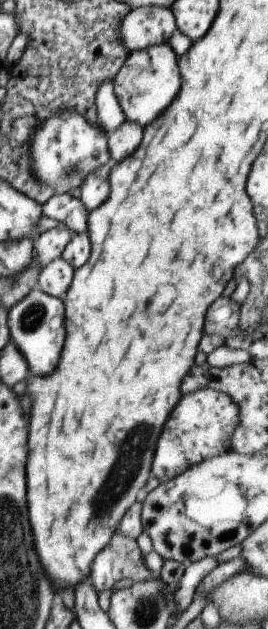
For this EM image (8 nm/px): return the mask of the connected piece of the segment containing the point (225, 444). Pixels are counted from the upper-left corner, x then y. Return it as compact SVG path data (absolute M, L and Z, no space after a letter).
M202 388L192 394L181 396L156 443L151 474L154 474L160 483L170 482L186 472L190 466L227 453L231 450L232 436L239 422L236 403L230 396L218 390Z

